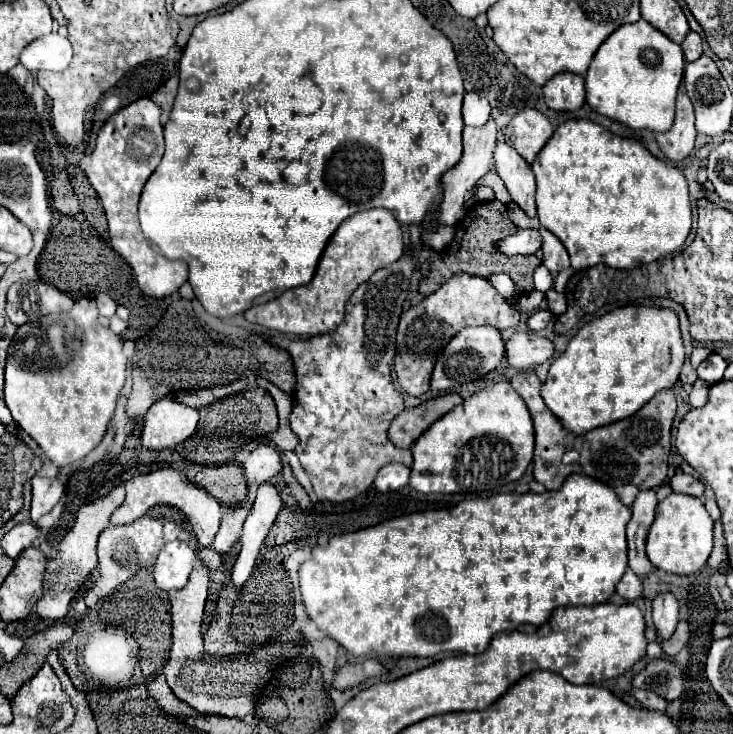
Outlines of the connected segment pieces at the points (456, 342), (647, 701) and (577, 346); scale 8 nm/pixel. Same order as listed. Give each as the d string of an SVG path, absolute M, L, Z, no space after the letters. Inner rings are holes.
M492 326L464 328L448 342L444 352L436 360L436 366L434 366L432 378L430 378L430 388L432 390L450 390L464 382L472 382L472 380L488 374L490 370L494 370L502 358L504 358L504 342L496 328L492 328Z
M630 690L630 696L634 696L642 708L646 710L654 710L654 712L664 712L666 710L666 700L660 698L654 692L648 690Z
M629 304L578 330L566 352L550 366L542 398L564 428L584 434L636 414L658 390L676 384L682 364L678 316L668 308Z

